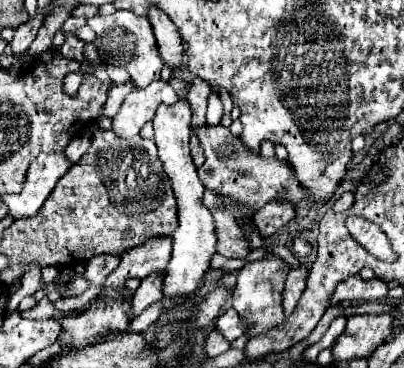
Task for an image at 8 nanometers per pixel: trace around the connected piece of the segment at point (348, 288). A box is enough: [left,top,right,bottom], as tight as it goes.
[332,274,388,304]

